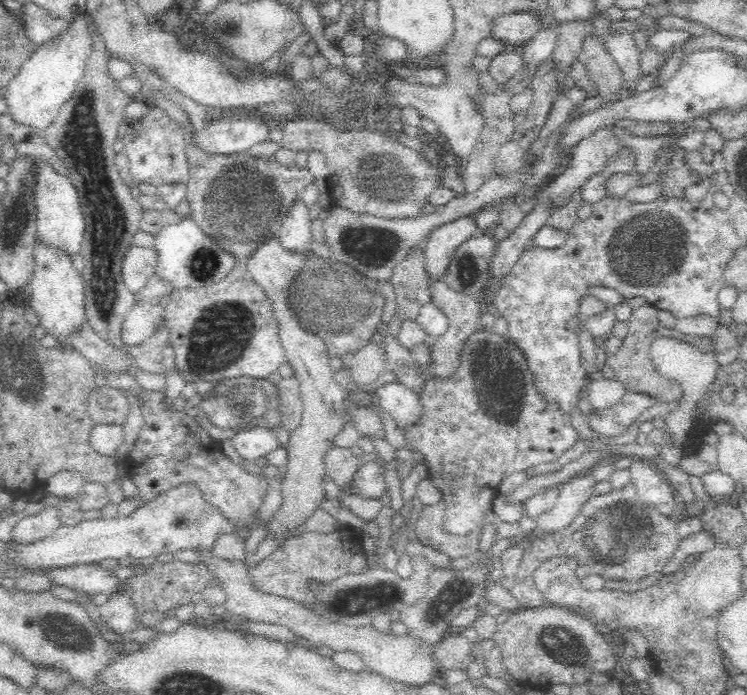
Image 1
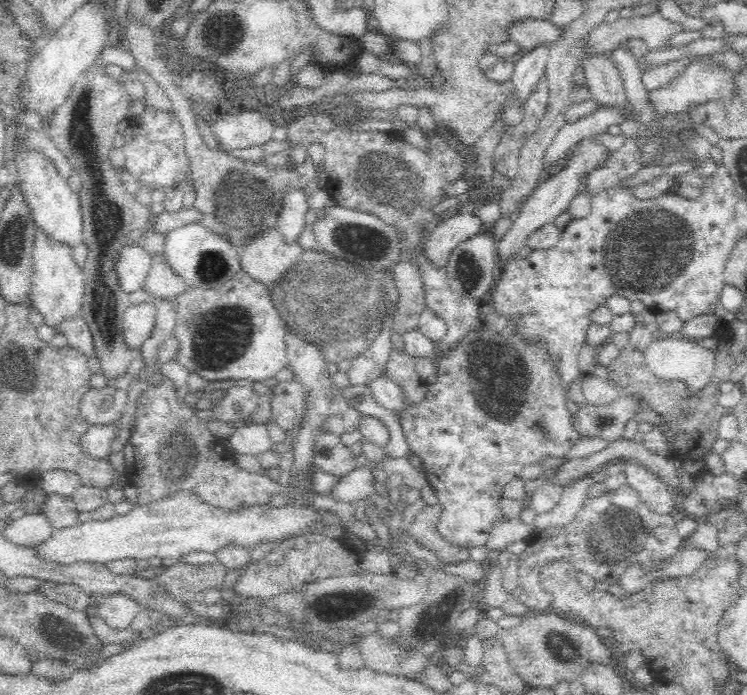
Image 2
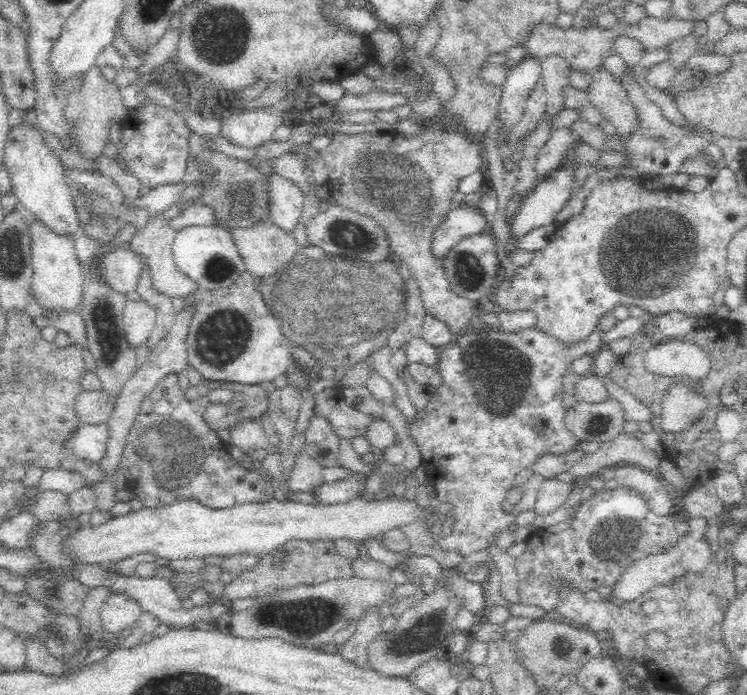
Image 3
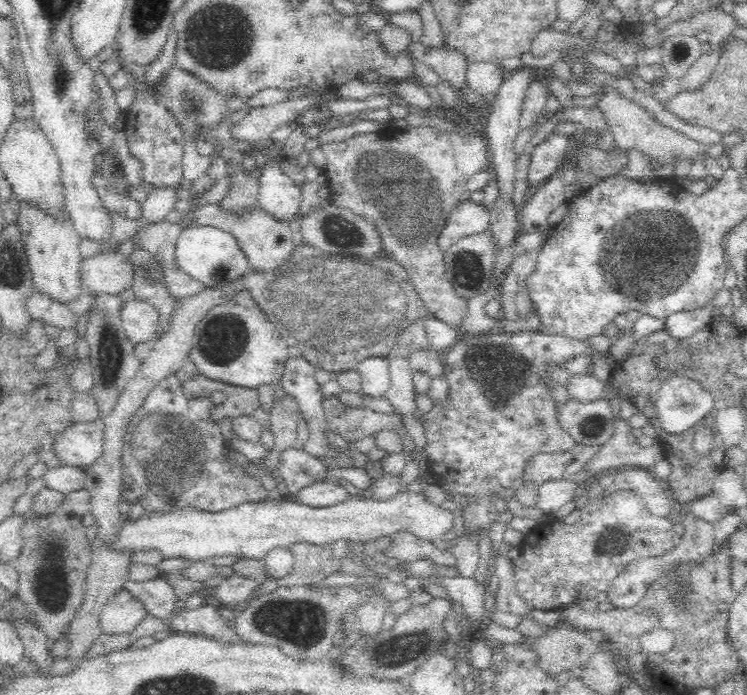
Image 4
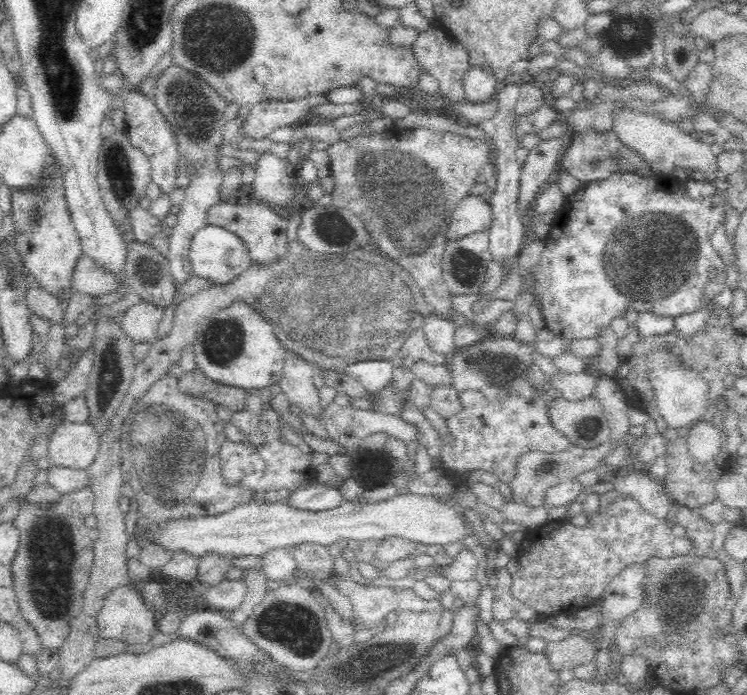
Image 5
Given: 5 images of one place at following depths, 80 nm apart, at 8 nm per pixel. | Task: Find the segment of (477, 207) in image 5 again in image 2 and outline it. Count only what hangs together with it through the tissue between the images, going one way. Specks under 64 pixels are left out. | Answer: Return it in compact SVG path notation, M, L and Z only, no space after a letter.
M452 213L437 221L426 234L423 254L434 268L444 268L450 254L461 242L481 233L480 219L474 213Z

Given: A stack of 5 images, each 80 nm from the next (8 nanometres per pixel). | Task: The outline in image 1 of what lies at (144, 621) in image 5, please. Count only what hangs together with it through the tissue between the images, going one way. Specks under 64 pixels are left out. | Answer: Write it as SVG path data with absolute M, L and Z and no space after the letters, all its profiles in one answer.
M112 594L99 606L99 615L111 632L124 636L136 625L137 612L134 603L126 594Z

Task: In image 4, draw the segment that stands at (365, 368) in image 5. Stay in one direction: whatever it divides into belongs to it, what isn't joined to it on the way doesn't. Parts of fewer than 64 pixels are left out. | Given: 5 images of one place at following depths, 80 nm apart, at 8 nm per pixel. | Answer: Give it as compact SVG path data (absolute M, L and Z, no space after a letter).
M368 357L356 369L360 371L361 389L372 398L386 396L391 384L389 362L386 357Z

